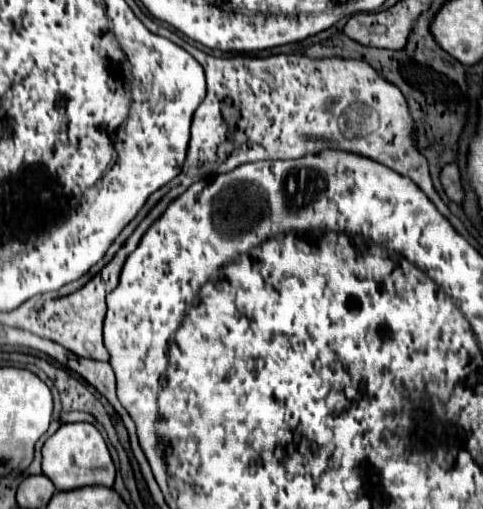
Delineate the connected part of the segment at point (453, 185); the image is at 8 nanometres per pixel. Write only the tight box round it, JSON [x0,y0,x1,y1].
[440,163,464,203]

